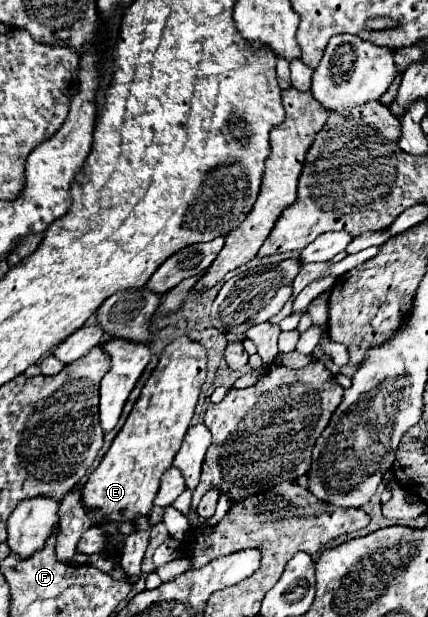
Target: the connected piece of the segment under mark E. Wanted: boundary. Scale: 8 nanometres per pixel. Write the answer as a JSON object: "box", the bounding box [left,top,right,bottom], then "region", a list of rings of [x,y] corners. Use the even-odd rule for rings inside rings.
{"box":[82,337,206,555],"region":[[[180,337],[170,343],[164,349],[158,367],[146,381],[146,387],[142,389],[142,395],[122,431],[116,435],[98,469],[88,477],[82,489],[82,505],[86,511],[94,511],[94,525],[102,527],[102,531],[110,537],[110,545],[106,545],[104,555],[122,555],[124,535],[120,533],[118,523],[132,523],[136,517],[150,517],[154,507],[152,501],[160,487],[160,477],[172,465],[172,459],[180,449],[204,381],[206,349],[188,337]]]}

